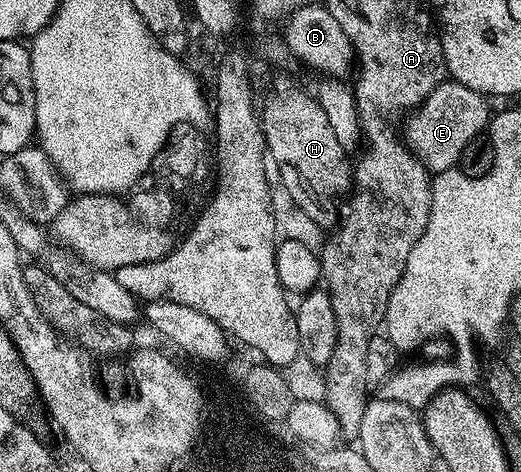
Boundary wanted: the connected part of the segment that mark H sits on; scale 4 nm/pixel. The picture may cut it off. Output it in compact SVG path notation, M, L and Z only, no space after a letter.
M277 77L273 81L273 90L270 91L265 106L260 106L259 116L261 130L265 136L265 148L275 156L276 162L279 163L283 184L287 187L295 206L322 227L336 226L339 220L337 200L341 196L342 200L350 192L353 183L353 165L350 154L339 143L335 131L331 128L327 115L323 115L323 107L319 107L316 96L312 92L304 93L289 77Z

